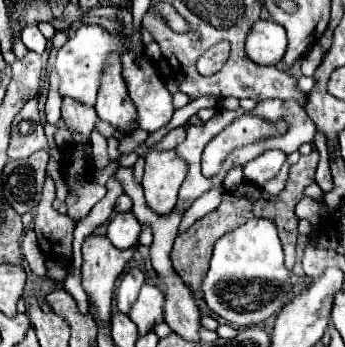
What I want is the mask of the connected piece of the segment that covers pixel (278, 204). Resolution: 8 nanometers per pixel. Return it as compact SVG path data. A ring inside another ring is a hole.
M313 150L309 156L301 156L299 162L295 166L291 166L289 170L289 178L285 184L285 190L277 196L267 194L263 188L243 180L239 186L235 186L233 190L227 190L219 208L209 212L207 216L199 218L191 228L187 228L185 232L181 232L175 238L173 250L171 250L171 262L177 268L177 274L183 278L183 282L191 288L195 300L201 300L201 280L205 278L205 272L209 270L209 256L213 254L213 244L217 242L217 238L225 236L227 232L231 232L233 228L237 228L239 224L243 224L245 220L253 218L253 216L267 216L273 218L279 230L279 238L283 242L283 250L285 250L285 266L289 266L293 270L295 264L295 242L297 242L297 226L299 226L299 218L295 216L295 204L303 198L303 190L315 182L315 170L317 170L317 162L319 162L319 152Z

